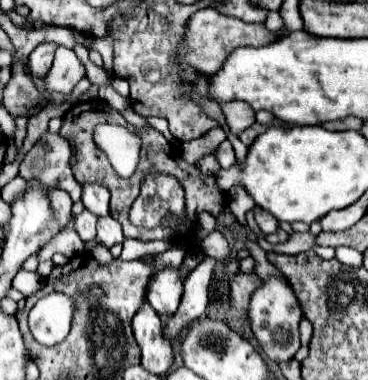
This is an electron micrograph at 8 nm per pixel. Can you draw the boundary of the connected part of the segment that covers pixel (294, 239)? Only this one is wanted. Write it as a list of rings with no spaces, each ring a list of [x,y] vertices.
[[[290,233],[284,243],[270,245],[265,237],[259,239],[259,245],[266,251],[278,251],[278,253],[300,253],[316,247],[316,235],[312,233]]]

